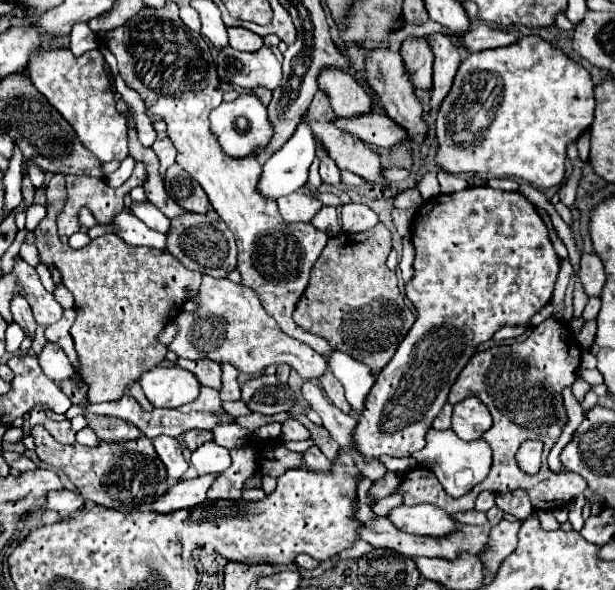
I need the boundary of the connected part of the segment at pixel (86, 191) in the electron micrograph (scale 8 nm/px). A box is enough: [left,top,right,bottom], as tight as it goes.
[57,163,147,237]

